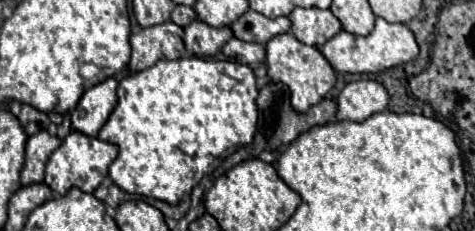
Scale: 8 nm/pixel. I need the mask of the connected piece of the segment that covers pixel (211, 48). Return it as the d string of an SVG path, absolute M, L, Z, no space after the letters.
M197 19L185 27L183 43L189 55L213 57L231 39L231 35L233 33L229 27L215 29L215 27L207 27L207 23Z

